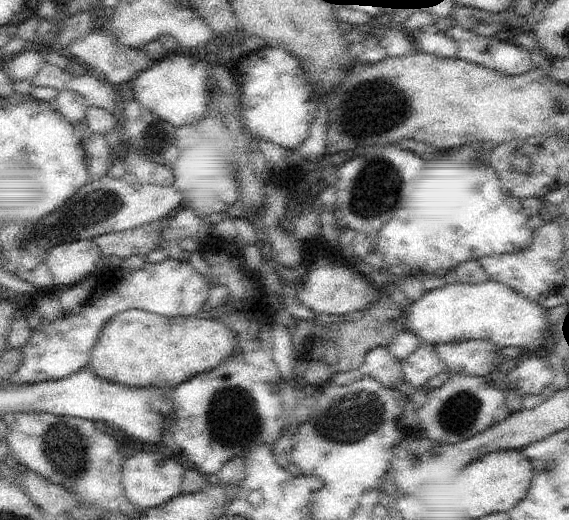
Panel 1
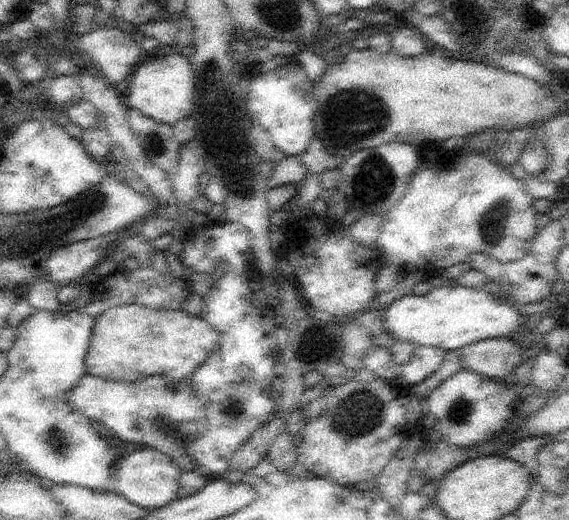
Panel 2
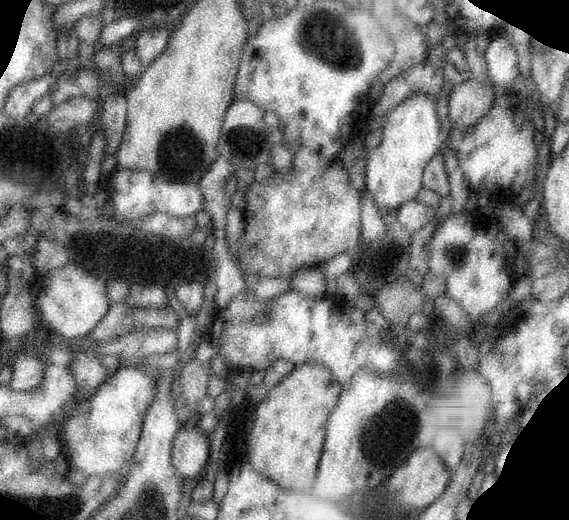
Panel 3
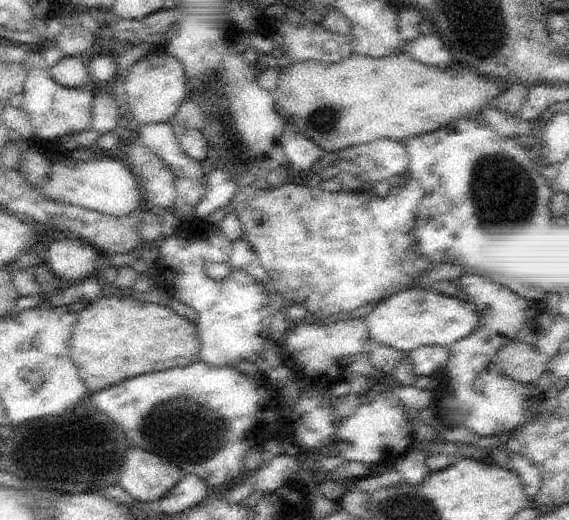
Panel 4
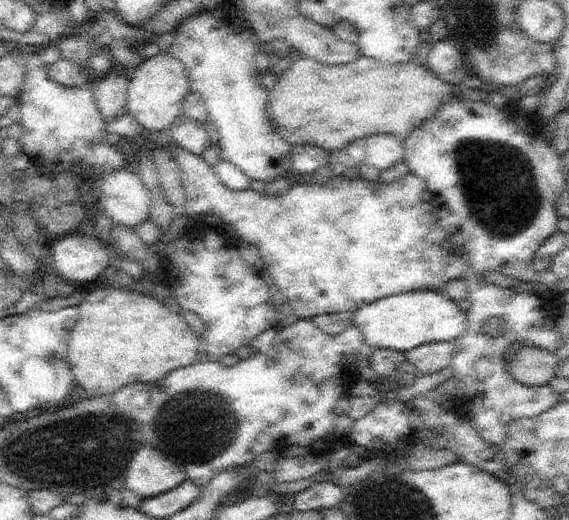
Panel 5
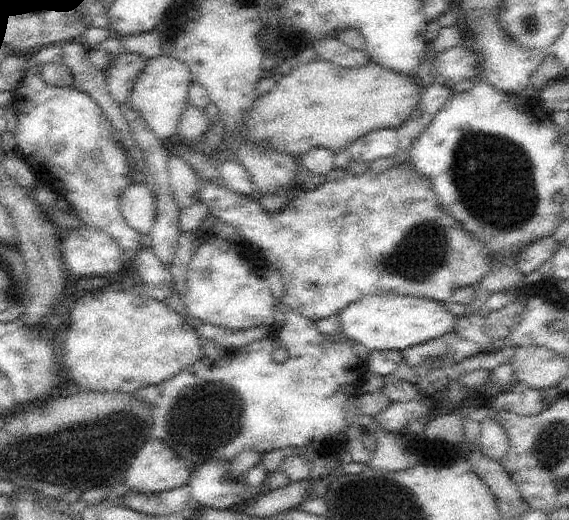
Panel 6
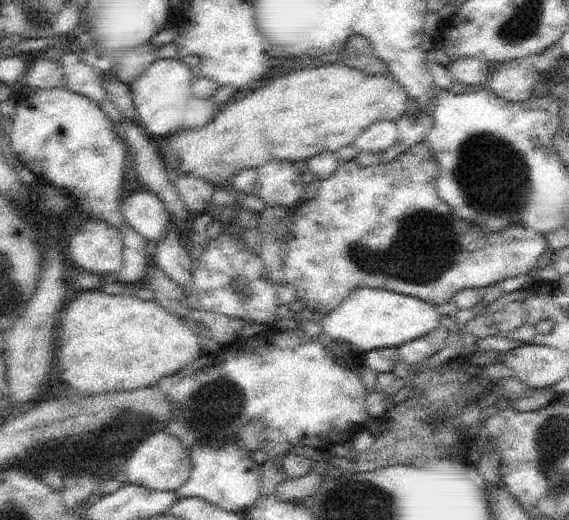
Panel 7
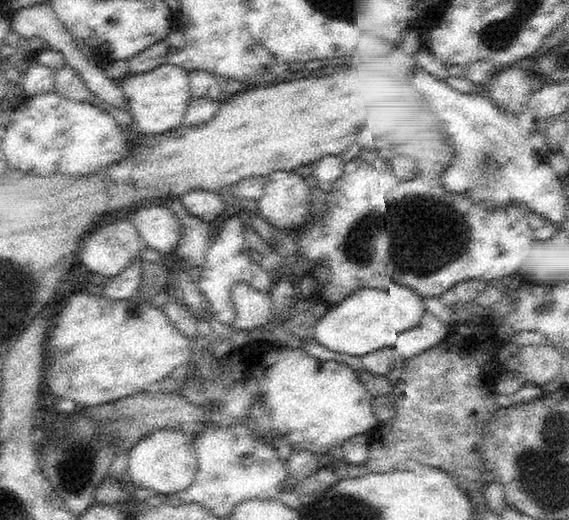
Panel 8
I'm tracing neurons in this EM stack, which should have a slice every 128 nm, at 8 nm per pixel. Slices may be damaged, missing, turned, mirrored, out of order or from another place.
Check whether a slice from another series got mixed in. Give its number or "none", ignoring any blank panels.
none

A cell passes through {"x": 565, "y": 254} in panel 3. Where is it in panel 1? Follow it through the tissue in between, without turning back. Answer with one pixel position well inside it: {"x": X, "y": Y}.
{"x": 497, "y": 482}

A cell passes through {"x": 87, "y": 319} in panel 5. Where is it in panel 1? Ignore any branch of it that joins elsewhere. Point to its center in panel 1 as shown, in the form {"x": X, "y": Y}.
{"x": 139, "y": 349}

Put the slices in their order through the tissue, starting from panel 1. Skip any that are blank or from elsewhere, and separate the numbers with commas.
1, 2, 3, 4, 5, 6, 7, 8

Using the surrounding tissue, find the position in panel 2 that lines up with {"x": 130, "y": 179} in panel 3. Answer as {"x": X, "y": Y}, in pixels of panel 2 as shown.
{"x": 290, "y": 86}

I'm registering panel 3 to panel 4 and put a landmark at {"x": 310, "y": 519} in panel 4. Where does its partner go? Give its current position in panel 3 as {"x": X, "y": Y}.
{"x": 529, "y": 350}

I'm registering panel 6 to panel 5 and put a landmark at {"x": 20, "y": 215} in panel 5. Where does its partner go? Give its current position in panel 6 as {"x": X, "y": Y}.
{"x": 20, "y": 215}

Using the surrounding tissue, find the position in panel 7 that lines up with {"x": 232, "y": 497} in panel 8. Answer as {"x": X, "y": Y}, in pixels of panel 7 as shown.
{"x": 231, "y": 491}

